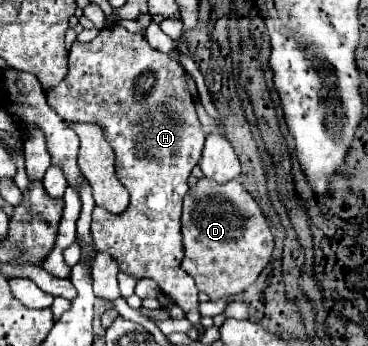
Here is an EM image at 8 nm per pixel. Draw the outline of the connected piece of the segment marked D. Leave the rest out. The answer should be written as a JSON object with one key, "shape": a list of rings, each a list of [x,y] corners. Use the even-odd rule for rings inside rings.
{"shape":[[[202,178],[184,196],[182,246],[184,246],[184,258],[180,262],[180,268],[184,272],[188,272],[188,276],[194,278],[200,292],[208,294],[210,300],[220,300],[222,296],[240,294],[250,284],[254,284],[254,280],[258,278],[262,268],[270,262],[270,256],[274,250],[274,240],[272,240],[270,228],[266,224],[266,218],[260,212],[260,206],[244,190],[244,186],[238,180],[230,180],[226,184],[216,184],[214,180]]]}

